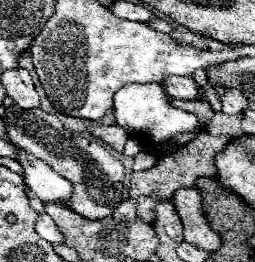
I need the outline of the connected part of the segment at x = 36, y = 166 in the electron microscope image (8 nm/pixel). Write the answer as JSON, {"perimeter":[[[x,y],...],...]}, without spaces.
{"perimeter":[[[22,151],[18,155],[18,161],[24,167],[24,181],[28,185],[28,189],[42,199],[44,203],[60,203],[64,205],[70,197],[72,197],[72,183],[68,179],[64,179],[62,175],[58,175],[48,163],[28,155],[26,151]]]}

